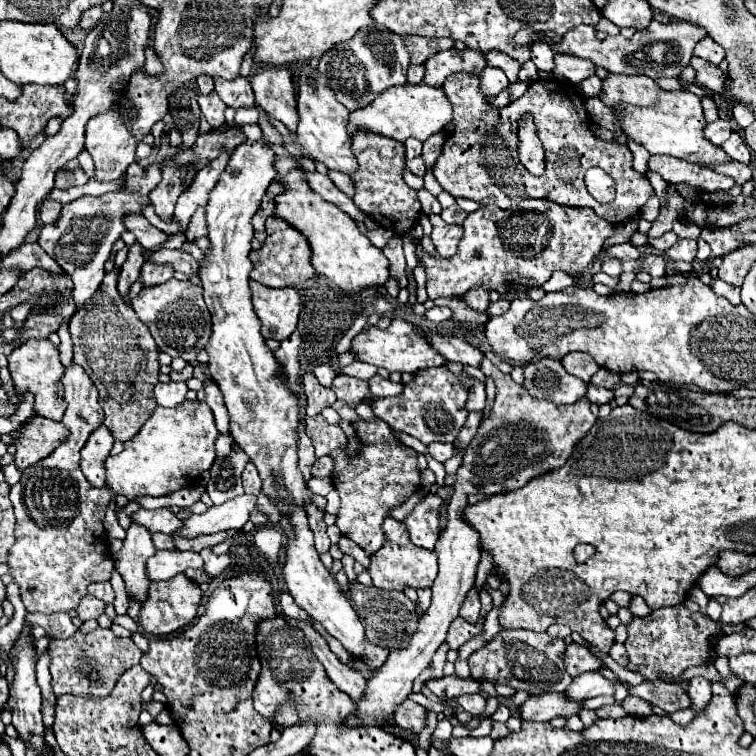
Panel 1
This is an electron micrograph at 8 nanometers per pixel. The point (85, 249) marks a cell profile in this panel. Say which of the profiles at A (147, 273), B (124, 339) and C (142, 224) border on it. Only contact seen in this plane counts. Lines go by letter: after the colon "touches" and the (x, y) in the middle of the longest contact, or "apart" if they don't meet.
A: apart
B: touches (93, 292)
C: touches (124, 216)

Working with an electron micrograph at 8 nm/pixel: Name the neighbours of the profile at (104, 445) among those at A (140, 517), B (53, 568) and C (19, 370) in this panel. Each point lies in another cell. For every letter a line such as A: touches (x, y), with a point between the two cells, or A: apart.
A: apart
B: touches (79, 460)
C: apart

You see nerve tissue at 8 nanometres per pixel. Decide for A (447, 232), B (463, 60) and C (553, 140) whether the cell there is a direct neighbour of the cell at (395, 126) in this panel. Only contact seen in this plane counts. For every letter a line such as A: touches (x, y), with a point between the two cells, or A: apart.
A: apart
B: touches (431, 84)
C: touches (449, 101)

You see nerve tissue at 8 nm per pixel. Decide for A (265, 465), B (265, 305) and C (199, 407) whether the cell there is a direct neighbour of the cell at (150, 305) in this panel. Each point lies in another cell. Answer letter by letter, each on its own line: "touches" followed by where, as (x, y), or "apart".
A: touches (209, 315)
B: apart
C: apart

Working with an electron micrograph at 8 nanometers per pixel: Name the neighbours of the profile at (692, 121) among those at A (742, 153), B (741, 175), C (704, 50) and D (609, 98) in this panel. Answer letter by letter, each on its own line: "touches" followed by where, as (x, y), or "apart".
A: touches (726, 153)
B: touches (721, 164)
C: apart
D: touches (639, 105)

